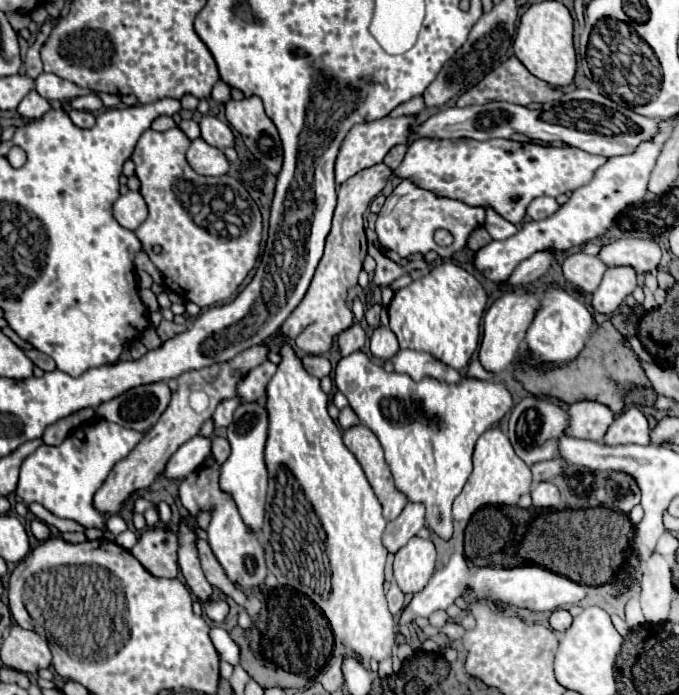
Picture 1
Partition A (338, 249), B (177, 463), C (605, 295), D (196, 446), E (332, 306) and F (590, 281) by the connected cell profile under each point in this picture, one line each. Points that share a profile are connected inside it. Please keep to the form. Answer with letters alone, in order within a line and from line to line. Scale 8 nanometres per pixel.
A E
B D
C
F

